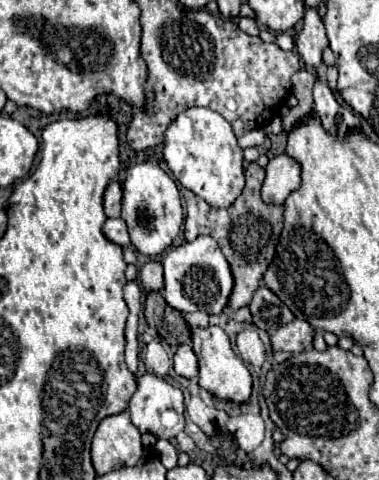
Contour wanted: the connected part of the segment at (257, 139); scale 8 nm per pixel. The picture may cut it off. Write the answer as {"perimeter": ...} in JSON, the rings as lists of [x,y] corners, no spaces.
{"perimeter":[[[254,129],[254,131],[244,133],[244,135],[238,139],[238,145],[240,145],[242,149],[246,149],[246,147],[258,147],[258,145],[262,145],[264,137],[266,137],[266,133],[264,133],[262,129]]]}

